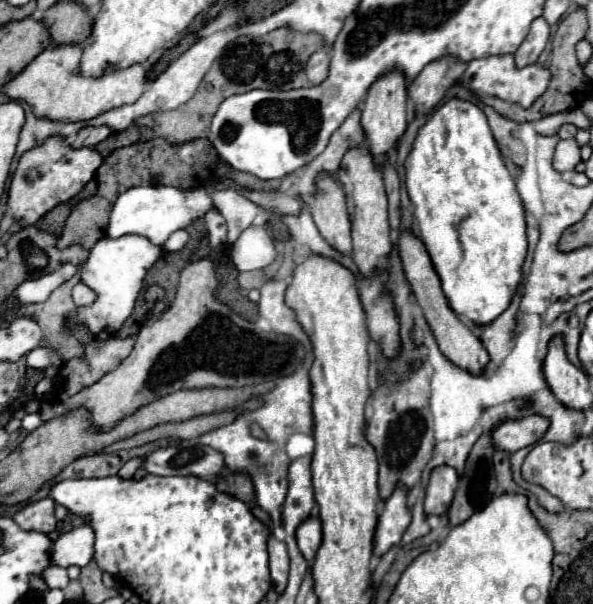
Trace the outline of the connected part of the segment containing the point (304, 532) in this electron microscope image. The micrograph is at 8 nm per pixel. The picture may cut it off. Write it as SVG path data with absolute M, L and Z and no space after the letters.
M310 515L308 519L304 519L298 525L296 541L298 541L298 549L302 551L306 561L312 561L322 543L322 527L320 527L320 519L316 515Z

